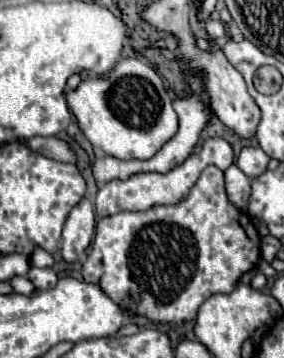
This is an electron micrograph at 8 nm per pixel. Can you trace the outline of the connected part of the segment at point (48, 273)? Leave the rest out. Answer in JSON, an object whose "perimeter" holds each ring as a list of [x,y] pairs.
{"perimeter":[[[31,266],[28,278],[38,289],[52,288],[58,281],[58,276],[52,268],[37,268],[34,266]]]}

